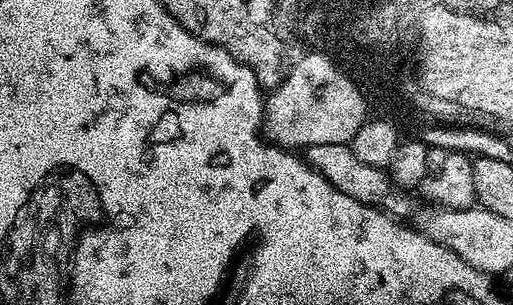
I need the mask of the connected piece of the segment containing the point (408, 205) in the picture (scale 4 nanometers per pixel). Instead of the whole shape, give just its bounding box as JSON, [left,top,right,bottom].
[303,144,415,221]

